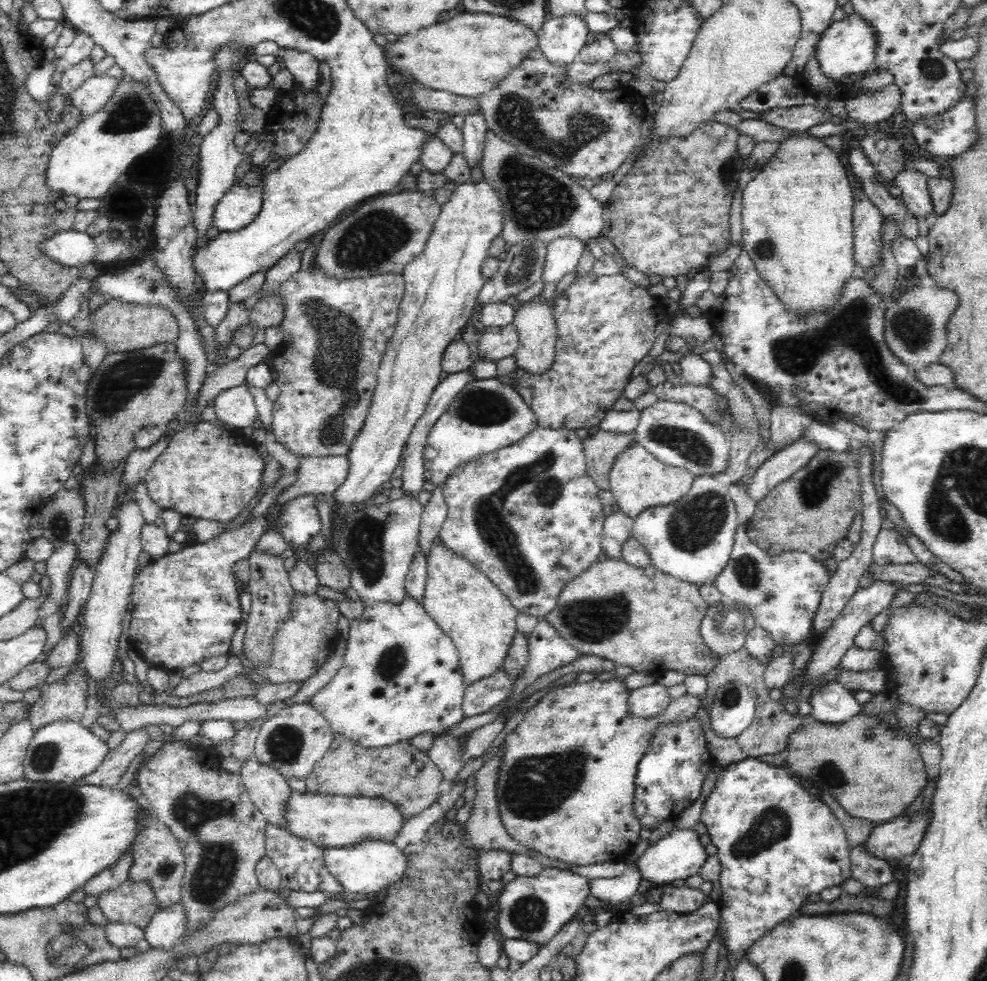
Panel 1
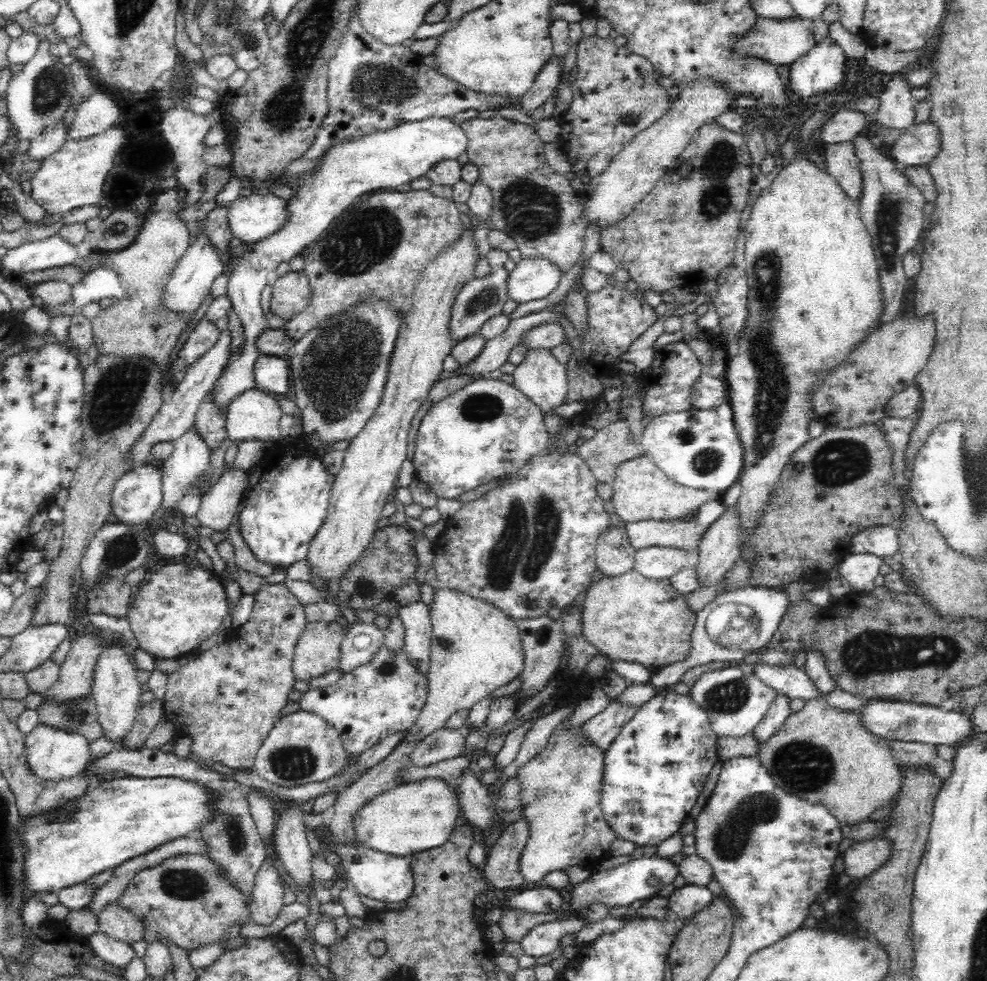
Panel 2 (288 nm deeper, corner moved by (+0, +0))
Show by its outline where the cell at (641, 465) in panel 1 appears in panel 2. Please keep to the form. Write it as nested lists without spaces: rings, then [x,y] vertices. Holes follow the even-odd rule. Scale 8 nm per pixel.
[[[646,456],[622,462],[616,470],[616,478],[614,478],[612,484],[614,484],[614,496],[612,496],[610,502],[614,504],[614,510],[616,510],[618,518],[624,520],[626,524],[644,522],[644,520],[688,518],[694,512],[698,512],[704,502],[720,498],[716,492],[694,490],[694,488],[686,488],[682,484],[676,484],[672,478],[666,476],[664,470],[660,470]]]

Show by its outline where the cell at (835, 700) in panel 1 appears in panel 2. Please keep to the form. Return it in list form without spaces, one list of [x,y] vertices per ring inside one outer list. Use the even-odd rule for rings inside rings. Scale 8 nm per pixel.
[[[758,664],[758,666],[754,666],[754,676],[758,676],[762,684],[776,690],[778,696],[786,696],[788,700],[800,698],[800,700],[810,702],[810,700],[822,696],[810,682],[810,676],[806,674],[804,668],[796,668],[796,666],[772,668],[766,664]]]

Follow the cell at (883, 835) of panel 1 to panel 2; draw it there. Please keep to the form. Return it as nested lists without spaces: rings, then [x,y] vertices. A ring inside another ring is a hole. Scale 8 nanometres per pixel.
[[[872,838],[872,840],[862,840],[854,842],[846,852],[844,852],[844,874],[848,874],[854,880],[864,880],[876,870],[880,870],[892,854],[892,842]]]

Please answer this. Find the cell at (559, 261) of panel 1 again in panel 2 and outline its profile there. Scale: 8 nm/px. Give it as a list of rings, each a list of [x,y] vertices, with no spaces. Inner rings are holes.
[[[524,258],[512,270],[510,300],[518,302],[518,306],[532,300],[542,300],[556,290],[560,278],[560,268],[552,260]]]

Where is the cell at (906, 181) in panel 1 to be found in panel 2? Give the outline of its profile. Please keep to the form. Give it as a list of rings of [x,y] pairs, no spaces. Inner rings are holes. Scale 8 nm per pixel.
[[[906,72],[892,74],[882,86],[884,92],[880,94],[880,108],[876,110],[878,128],[908,130],[916,118],[916,104],[910,96],[914,88],[906,82]]]

